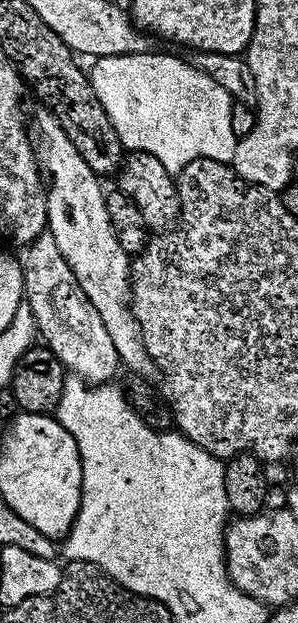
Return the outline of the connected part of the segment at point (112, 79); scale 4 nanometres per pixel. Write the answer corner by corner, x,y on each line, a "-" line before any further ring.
152,51
101,57
89,69
93,91
101,99
101,107
109,115
124,150
157,155
165,163
165,171
178,175
186,165
198,157
212,157
218,161
230,162
233,159
236,138
230,126
232,99
228,92
209,75
191,65
190,60
170,57
167,53

